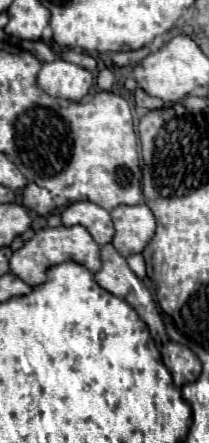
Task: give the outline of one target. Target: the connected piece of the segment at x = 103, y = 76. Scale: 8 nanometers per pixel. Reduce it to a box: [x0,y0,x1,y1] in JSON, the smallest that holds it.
[96,67,114,91]

